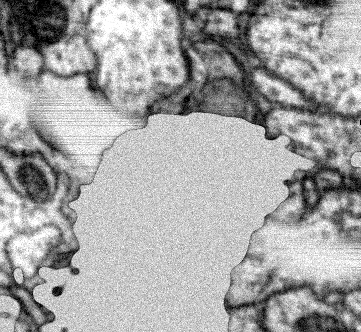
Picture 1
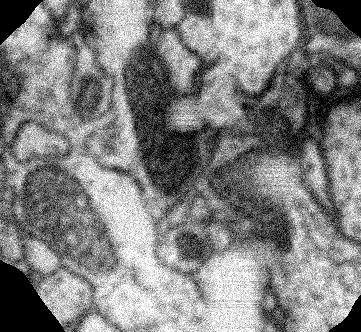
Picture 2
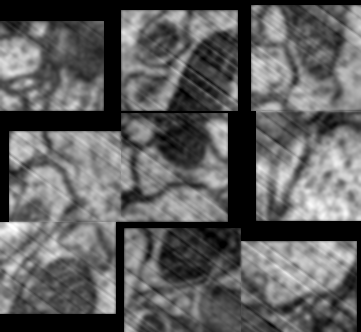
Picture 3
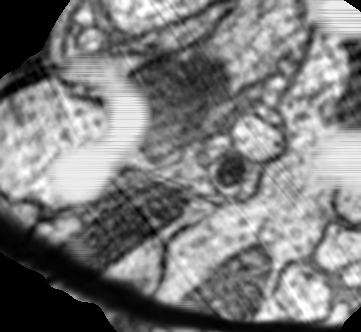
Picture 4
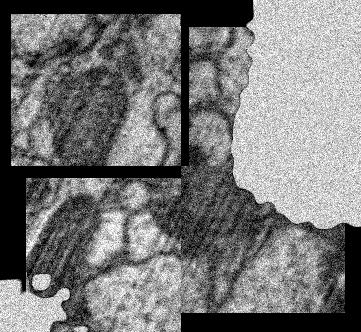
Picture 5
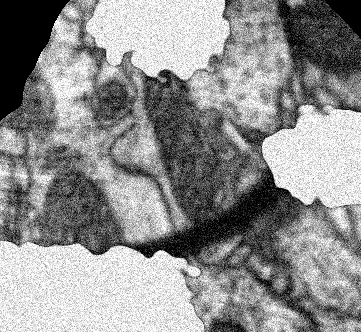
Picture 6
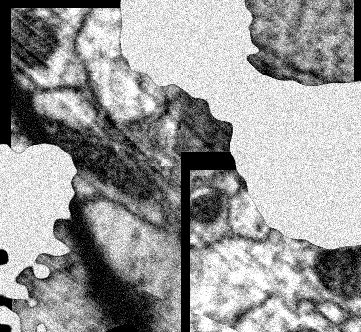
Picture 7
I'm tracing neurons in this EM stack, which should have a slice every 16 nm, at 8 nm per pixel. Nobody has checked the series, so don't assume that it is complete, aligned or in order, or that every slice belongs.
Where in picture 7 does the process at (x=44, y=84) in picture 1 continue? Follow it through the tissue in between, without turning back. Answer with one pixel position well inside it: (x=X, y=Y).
(x=67, y=107)

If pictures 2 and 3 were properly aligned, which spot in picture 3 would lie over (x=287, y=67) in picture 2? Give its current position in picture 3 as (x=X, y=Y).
(x=312, y=303)

